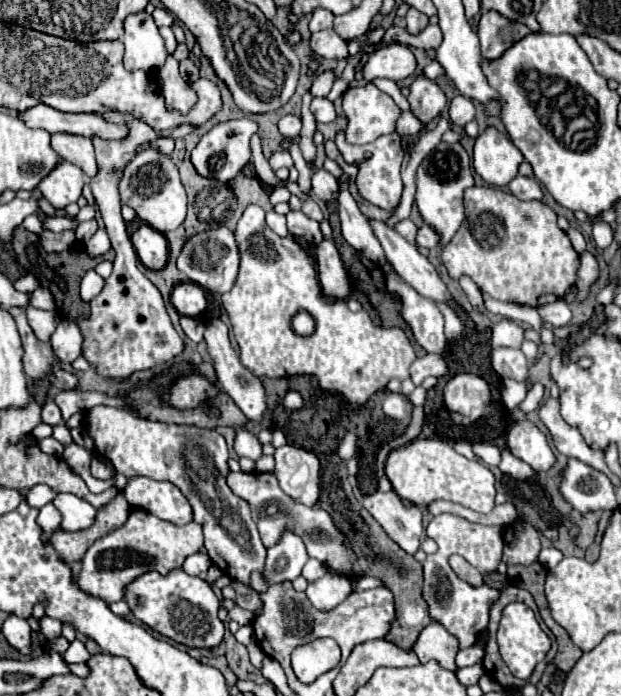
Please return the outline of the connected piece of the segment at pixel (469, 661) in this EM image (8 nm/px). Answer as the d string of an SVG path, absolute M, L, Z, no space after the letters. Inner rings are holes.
M484 630L484 636L470 648L462 650L460 652L460 658L458 658L458 666L472 666L472 664L480 664L482 658L484 658L484 646L486 646L486 636L488 636L488 630Z

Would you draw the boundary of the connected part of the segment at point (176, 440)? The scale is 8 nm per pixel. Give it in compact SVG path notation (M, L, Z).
M108 406L88 410L84 428L94 442L96 454L110 460L118 474L126 478L146 476L152 480L166 480L182 490L192 506L194 522L204 528L204 548L224 574L248 584L254 570L264 572L266 548L258 536L248 502L238 498L226 484L230 472L228 448L216 430L140 420L126 410Z

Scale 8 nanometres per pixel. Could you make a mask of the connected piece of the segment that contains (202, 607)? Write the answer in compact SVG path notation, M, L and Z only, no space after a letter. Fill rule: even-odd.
M172 570L168 576L146 572L126 588L126 602L132 614L152 630L186 644L188 648L212 648L222 642L222 622L218 618L218 598L206 580Z

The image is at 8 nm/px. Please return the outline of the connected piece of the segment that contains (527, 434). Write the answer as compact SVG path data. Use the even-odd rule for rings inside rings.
M530 420L516 422L508 432L510 452L532 466L534 472L548 472L556 464L556 456L546 440L546 436Z

